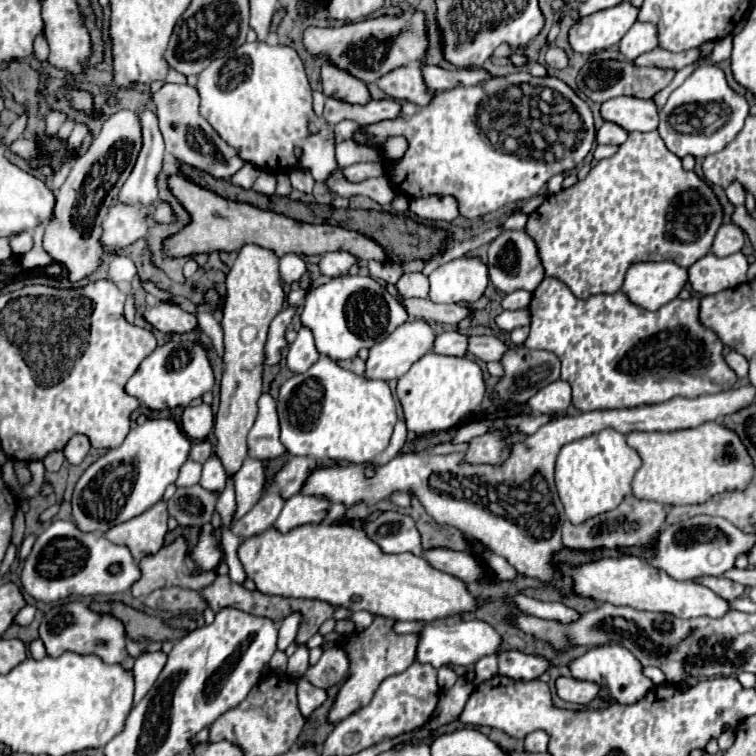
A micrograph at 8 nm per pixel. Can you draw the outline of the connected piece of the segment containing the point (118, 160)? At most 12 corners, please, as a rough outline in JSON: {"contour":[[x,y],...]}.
{"contour":[[114,113],[56,193],[44,251],[78,283],[142,147]]}

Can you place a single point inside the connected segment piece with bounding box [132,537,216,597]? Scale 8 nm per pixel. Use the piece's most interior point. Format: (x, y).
(165, 568)

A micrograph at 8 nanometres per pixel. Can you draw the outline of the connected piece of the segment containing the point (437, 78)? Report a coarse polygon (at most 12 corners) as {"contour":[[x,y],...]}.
{"contour":[[420,65],[424,83],[434,89],[476,85],[490,75],[482,69]]}

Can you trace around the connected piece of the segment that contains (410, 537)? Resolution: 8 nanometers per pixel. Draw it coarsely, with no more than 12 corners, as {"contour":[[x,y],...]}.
{"contour":[[386,511],[364,529],[386,553],[424,553],[410,515]]}

